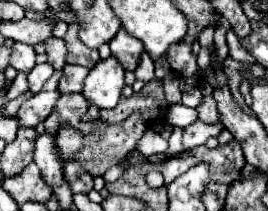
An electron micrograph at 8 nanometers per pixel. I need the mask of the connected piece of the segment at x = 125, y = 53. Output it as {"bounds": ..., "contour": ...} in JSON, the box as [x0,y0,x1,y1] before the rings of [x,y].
{"bounds":[109,28,143,70],"contour":[[[121,28],[117,32],[117,36],[109,42],[113,56],[117,56],[123,64],[125,70],[135,70],[139,56],[143,52],[143,44],[141,40],[137,40],[135,36],[129,36],[129,32],[125,32],[125,28]]]}

